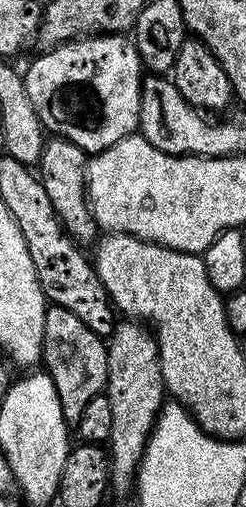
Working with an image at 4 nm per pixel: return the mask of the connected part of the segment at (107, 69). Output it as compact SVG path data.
M108 33L72 39L70 43L61 43L39 54L43 55L28 65L22 81L37 117L52 136L78 143L84 153L94 153L109 149L109 145L121 141L126 135L136 134L145 68L134 42L126 34Z

